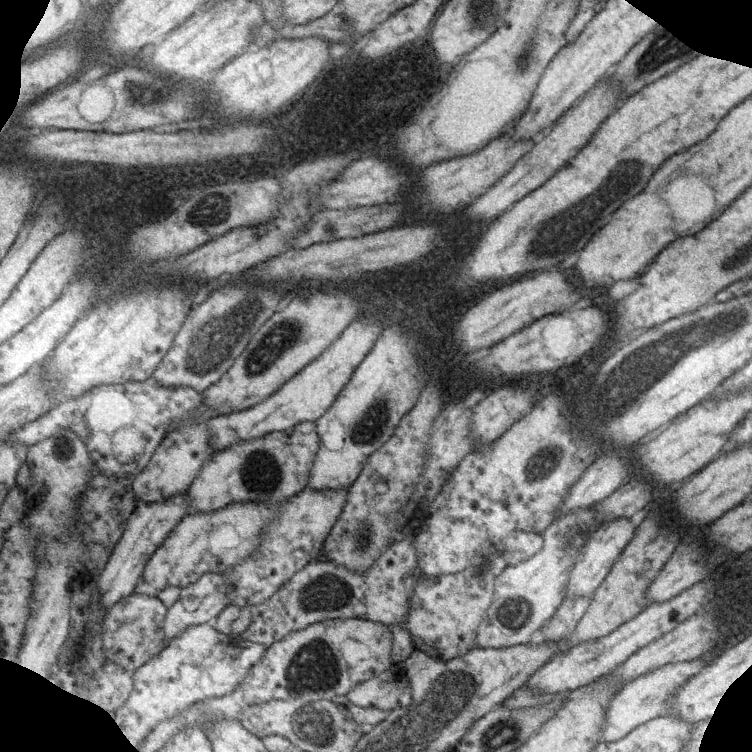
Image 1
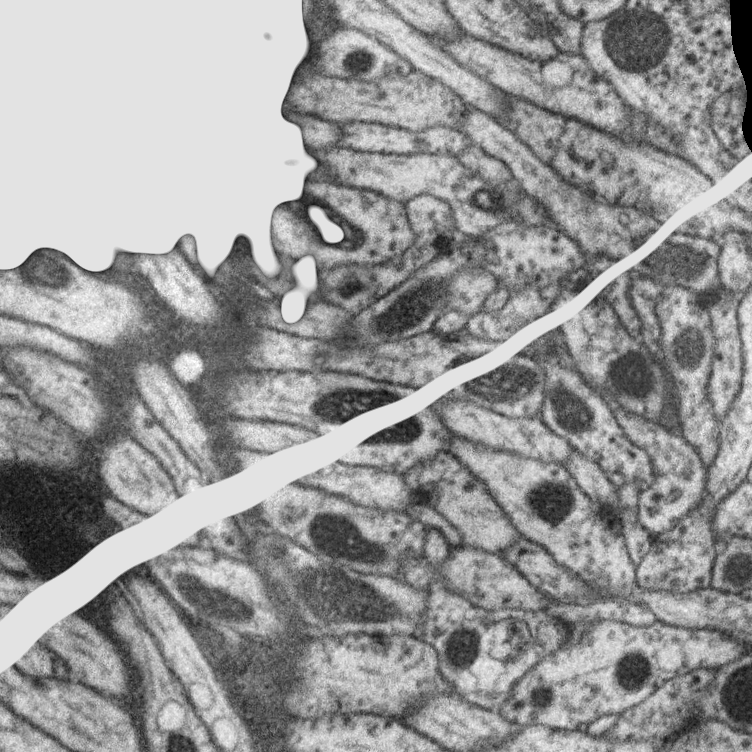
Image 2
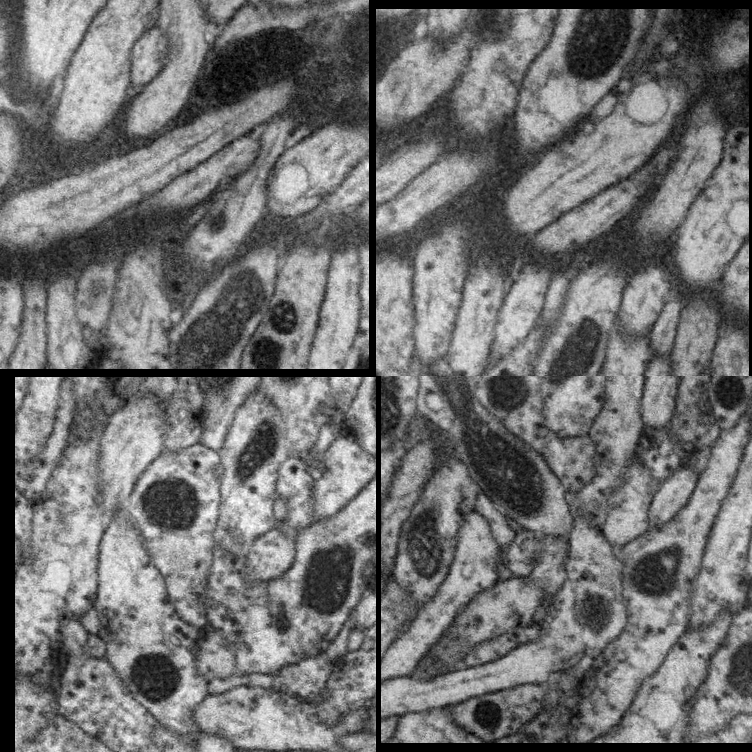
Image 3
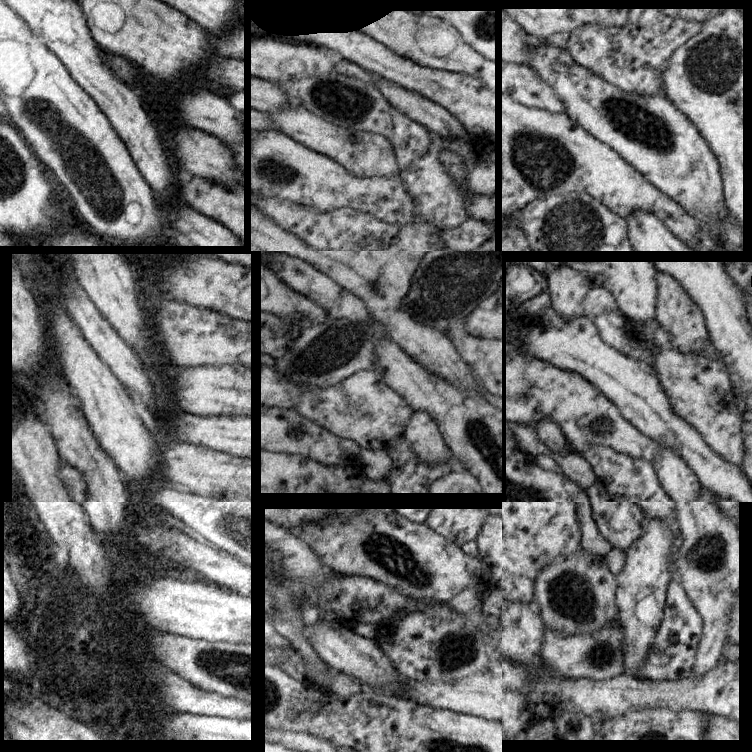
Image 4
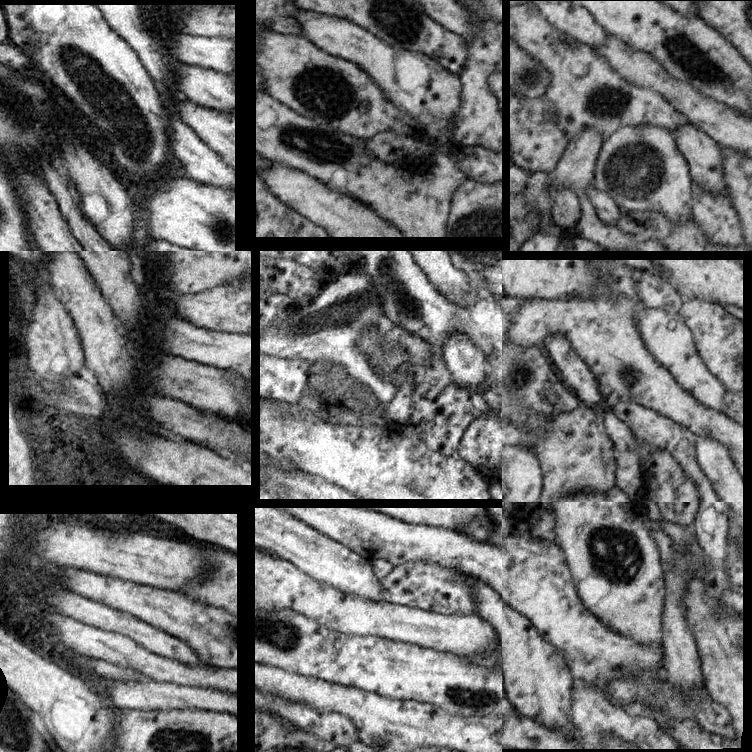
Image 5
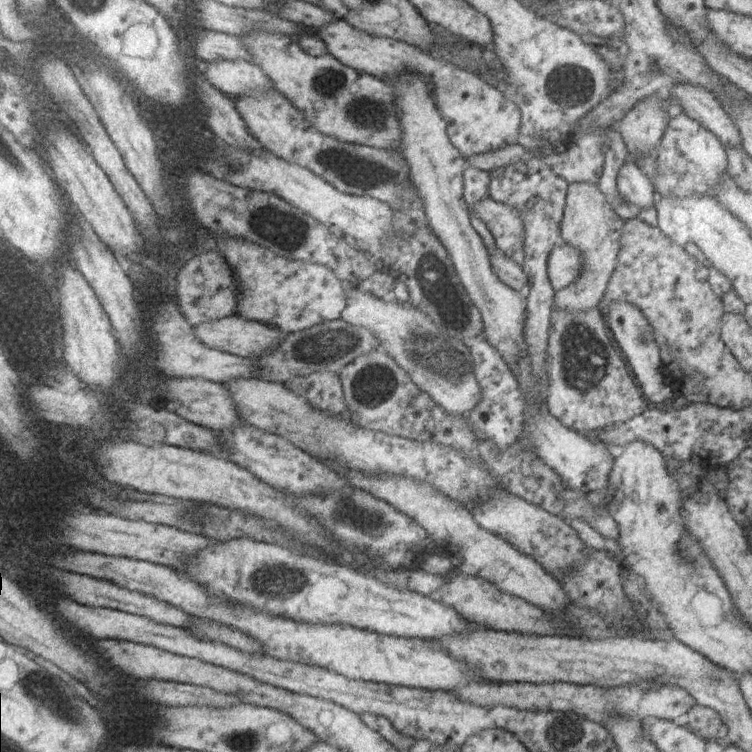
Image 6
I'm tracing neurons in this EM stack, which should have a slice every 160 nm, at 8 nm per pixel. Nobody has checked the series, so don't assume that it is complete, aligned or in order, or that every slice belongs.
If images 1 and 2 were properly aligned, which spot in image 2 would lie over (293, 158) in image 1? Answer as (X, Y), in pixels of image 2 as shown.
(187, 615)

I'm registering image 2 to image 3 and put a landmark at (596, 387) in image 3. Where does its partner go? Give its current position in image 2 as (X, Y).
(350, 195)

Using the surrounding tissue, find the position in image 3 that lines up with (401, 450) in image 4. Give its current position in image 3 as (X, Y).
(351, 443)

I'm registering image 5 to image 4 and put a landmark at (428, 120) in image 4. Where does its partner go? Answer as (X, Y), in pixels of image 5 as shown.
(485, 43)

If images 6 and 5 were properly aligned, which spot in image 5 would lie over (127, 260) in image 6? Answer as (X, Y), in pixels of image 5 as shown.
(56, 250)

